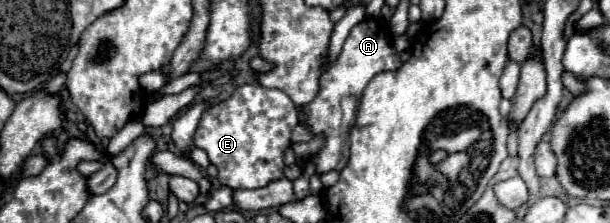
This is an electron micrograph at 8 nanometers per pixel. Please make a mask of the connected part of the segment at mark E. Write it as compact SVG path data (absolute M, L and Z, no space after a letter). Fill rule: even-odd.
M242 85L236 87L236 91L228 99L204 111L200 125L196 129L194 145L204 149L210 163L218 167L220 185L232 189L258 189L284 177L284 153L290 145L290 133L296 125L298 107L290 101L288 95L274 95L272 89L266 89L262 85Z

